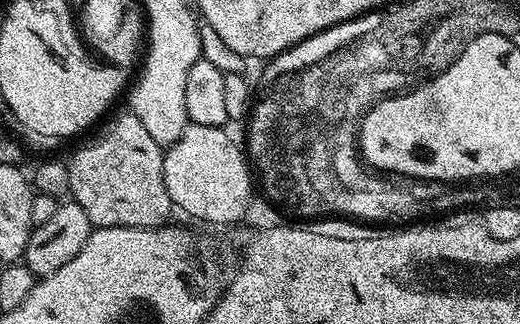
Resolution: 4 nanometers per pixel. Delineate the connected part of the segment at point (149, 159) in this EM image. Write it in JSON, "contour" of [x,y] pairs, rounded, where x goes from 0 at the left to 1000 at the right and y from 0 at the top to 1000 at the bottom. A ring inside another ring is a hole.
{"contour":[[[254,346],[204,389],[183,438],[158,451],[137,488],[133,608],[169,654],[175,701],[237,698],[287,710],[310,698],[331,651],[315,568],[315,463]]]}

